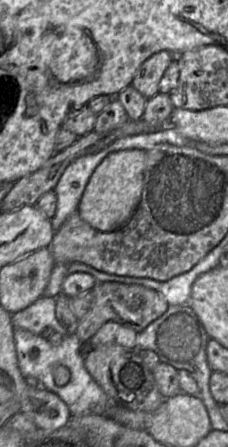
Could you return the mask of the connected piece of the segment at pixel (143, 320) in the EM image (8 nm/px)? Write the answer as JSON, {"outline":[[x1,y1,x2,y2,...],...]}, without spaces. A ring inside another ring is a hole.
{"outline":[[113,281,97,282,93,290,93,302,87,314,79,319,76,335,88,346,89,340,109,321,129,327,137,333,143,331,150,323,162,316,169,304,159,292,140,285,130,285]]}

